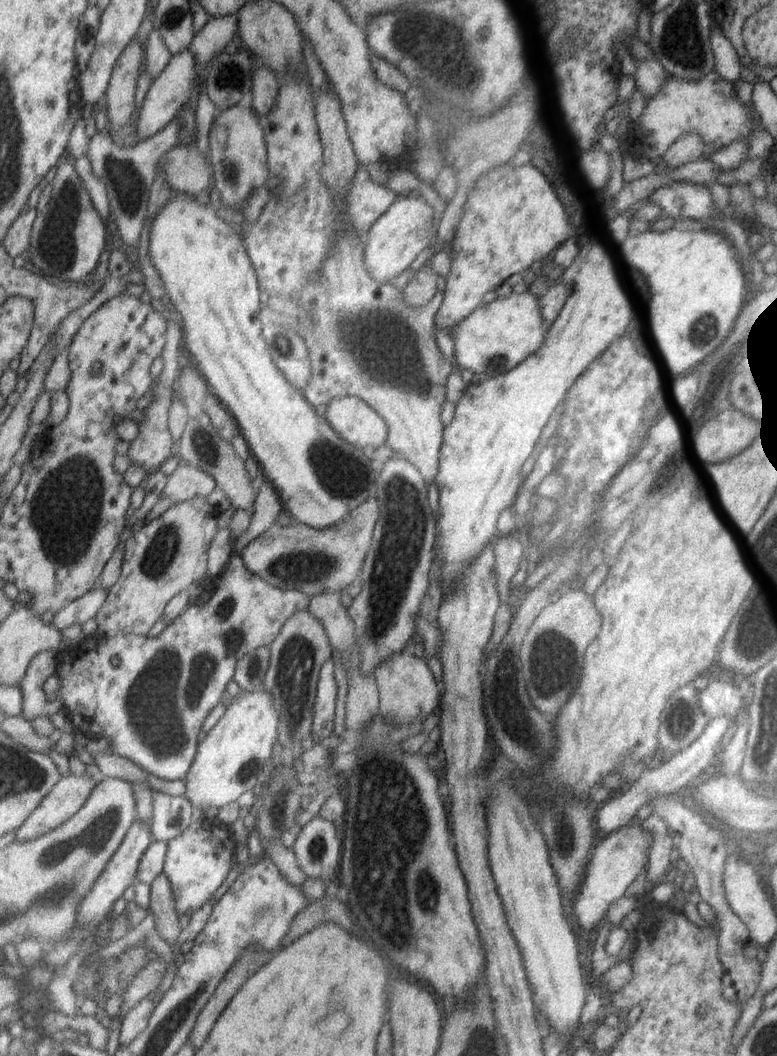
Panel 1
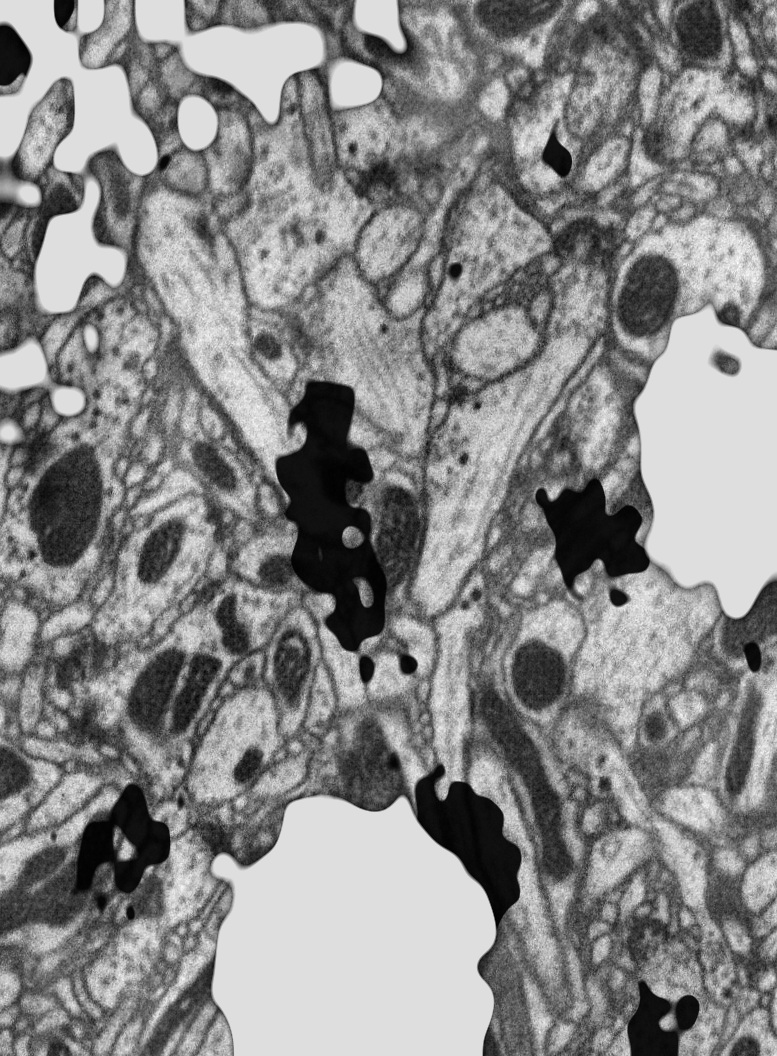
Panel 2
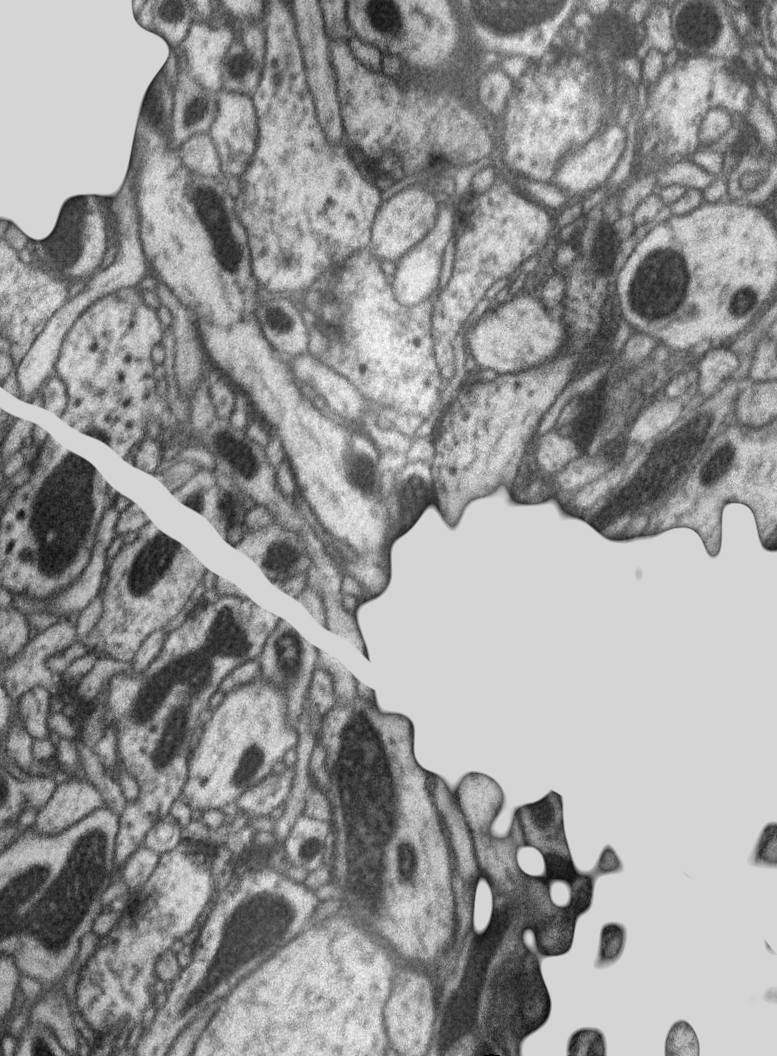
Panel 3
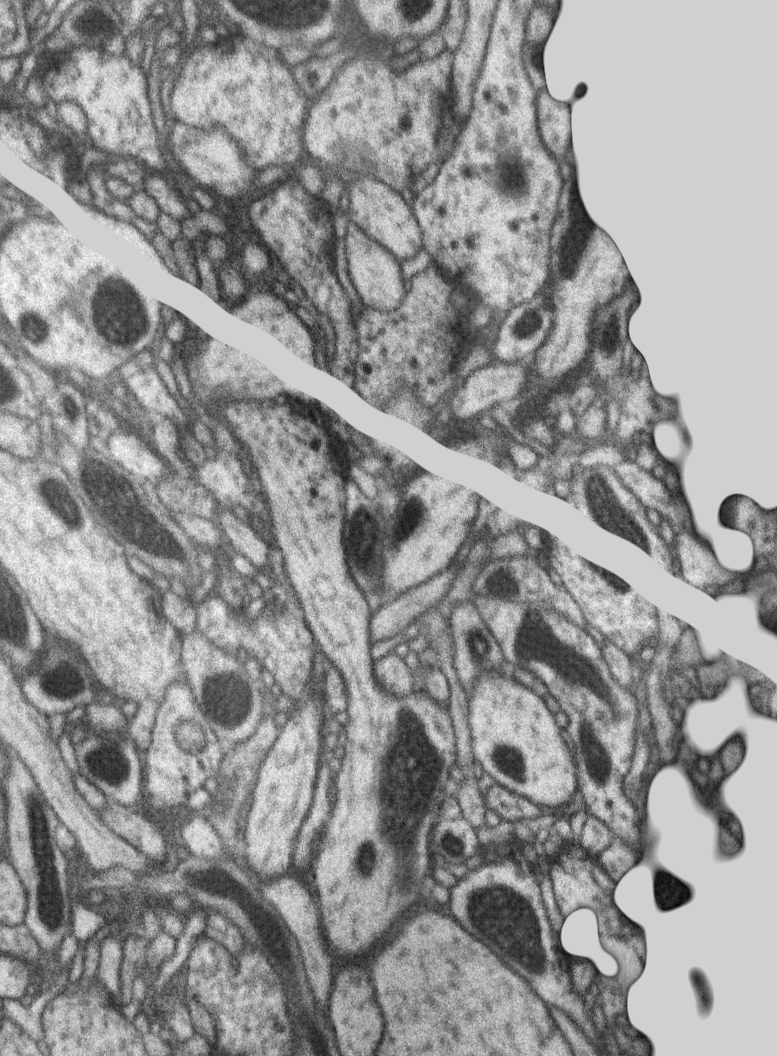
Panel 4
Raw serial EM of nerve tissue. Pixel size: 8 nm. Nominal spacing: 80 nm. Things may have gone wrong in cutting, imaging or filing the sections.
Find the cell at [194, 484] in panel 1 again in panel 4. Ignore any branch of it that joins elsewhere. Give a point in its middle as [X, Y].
[653, 493]

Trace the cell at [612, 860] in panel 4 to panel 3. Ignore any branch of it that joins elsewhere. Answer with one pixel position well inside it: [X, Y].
[137, 868]

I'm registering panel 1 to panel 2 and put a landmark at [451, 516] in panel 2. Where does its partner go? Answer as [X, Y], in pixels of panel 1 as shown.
[464, 510]

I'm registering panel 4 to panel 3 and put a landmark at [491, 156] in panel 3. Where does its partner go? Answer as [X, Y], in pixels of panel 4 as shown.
[301, 150]

